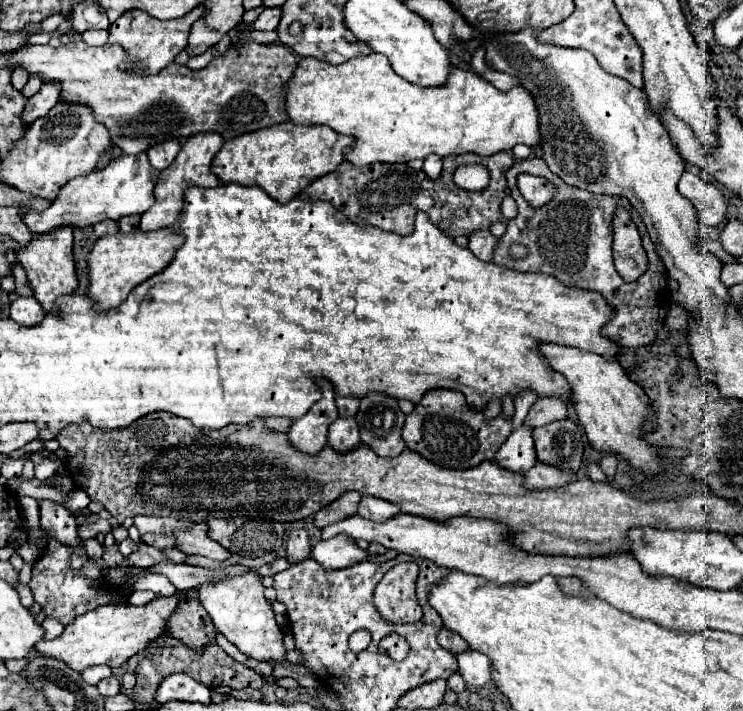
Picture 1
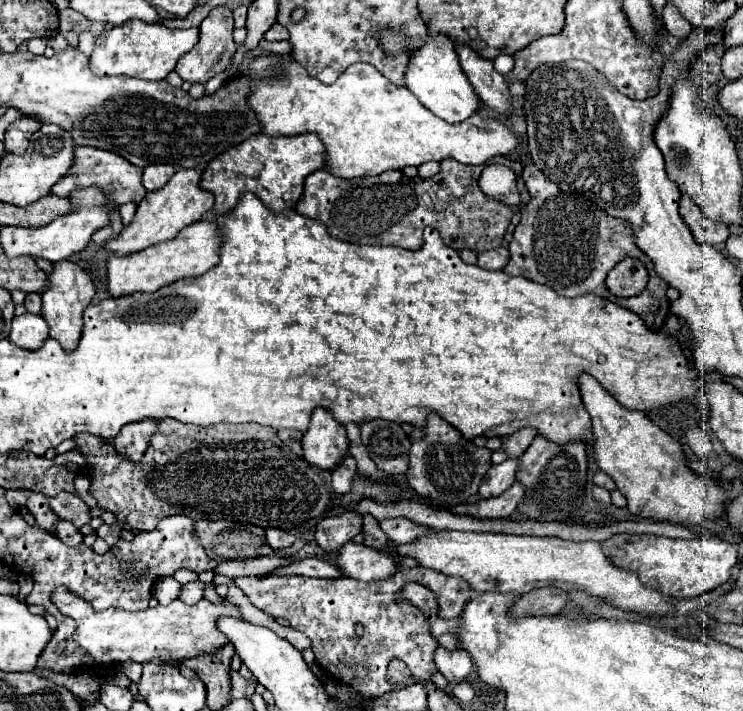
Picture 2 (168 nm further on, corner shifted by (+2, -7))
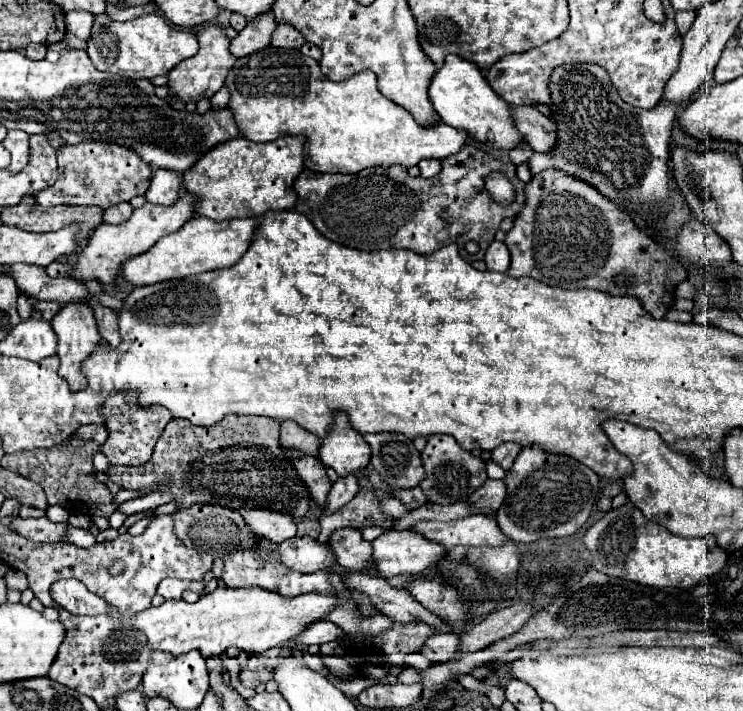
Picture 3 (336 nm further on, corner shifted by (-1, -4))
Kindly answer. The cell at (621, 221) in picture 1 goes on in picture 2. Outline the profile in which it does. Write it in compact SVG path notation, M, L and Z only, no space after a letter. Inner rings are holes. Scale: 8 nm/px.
M626 257L608 273L606 283L616 297L634 297L644 291L648 283L648 271L640 259Z

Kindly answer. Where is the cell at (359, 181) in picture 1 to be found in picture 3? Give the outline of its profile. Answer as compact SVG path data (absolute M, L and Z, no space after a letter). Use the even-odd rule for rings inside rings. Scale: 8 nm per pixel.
M463 146L461 152L451 154L447 158L441 160L441 172L433 178L411 178L407 174L405 166L393 164L393 166L375 166L373 168L373 176L365 174L365 176L349 176L349 174L315 174L309 170L303 170L297 180L295 180L295 192L297 192L297 204L295 210L305 214L311 224L329 240L341 244L341 246L349 246L349 248L357 248L357 250L411 250L417 252L421 256L429 256L435 250L439 250L441 246L455 242L459 246L459 254L467 260L481 260L487 246L495 240L495 232L499 230L499 224L503 218L507 216L515 216L523 204L519 200L513 200L513 204L497 204L491 196L487 196L485 190L485 178L491 172L501 172L505 174L513 186L515 186L515 198L523 198L525 196L525 186L519 182L517 174L515 174L515 166L513 164L505 164L501 160L495 160L491 156L487 156L485 152L473 148L473 146ZM465 242L477 242L479 244L479 252L475 256L465 252Z

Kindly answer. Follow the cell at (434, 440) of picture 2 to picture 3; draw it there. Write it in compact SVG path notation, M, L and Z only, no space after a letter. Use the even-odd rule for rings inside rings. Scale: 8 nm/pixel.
M435 434L427 438L427 446L421 452L421 458L423 458L425 472L427 472L427 478L421 482L421 488L427 494L429 502L443 504L443 506L453 504L453 502L465 502L487 480L485 462L465 452L457 444L457 440L447 434Z

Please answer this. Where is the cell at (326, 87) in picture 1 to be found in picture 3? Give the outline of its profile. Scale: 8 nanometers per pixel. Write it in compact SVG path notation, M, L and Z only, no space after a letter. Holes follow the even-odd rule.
M273 46L255 52L253 56L239 58L229 70L225 86L229 88L231 100L229 108L233 112L239 136L251 142L269 142L283 134L303 134L307 138L303 148L303 164L311 172L319 174L355 174L371 166L415 166L423 158L447 158L465 144L469 138L463 130L439 124L433 128L423 128L415 118L399 104L387 100L379 88L373 72L359 72L345 82L331 82L323 76L319 62L303 56L299 50L279 50Z

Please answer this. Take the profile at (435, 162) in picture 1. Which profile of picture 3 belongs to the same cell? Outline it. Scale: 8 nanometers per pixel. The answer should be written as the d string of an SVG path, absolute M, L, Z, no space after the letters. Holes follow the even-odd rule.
M421 160L417 166L419 166L419 170L421 170L421 176L423 176L423 178L437 176L437 174L439 174L439 168L441 168L439 160Z

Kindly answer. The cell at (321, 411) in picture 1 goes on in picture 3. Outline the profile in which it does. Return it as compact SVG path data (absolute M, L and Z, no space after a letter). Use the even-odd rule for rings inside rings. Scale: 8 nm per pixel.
M339 412L335 414L335 426L331 428L329 436L323 438L319 458L339 476L349 476L359 474L369 466L371 448L363 436L351 428L349 418Z

